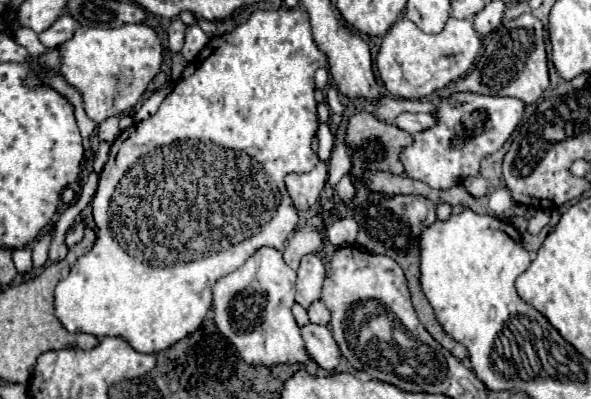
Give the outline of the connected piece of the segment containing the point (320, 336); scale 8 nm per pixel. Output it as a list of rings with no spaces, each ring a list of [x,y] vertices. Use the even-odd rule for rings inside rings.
[[[308,324],[300,332],[312,360],[326,372],[334,372],[340,364],[340,350],[336,340],[332,338],[332,332],[326,326],[318,324]]]

